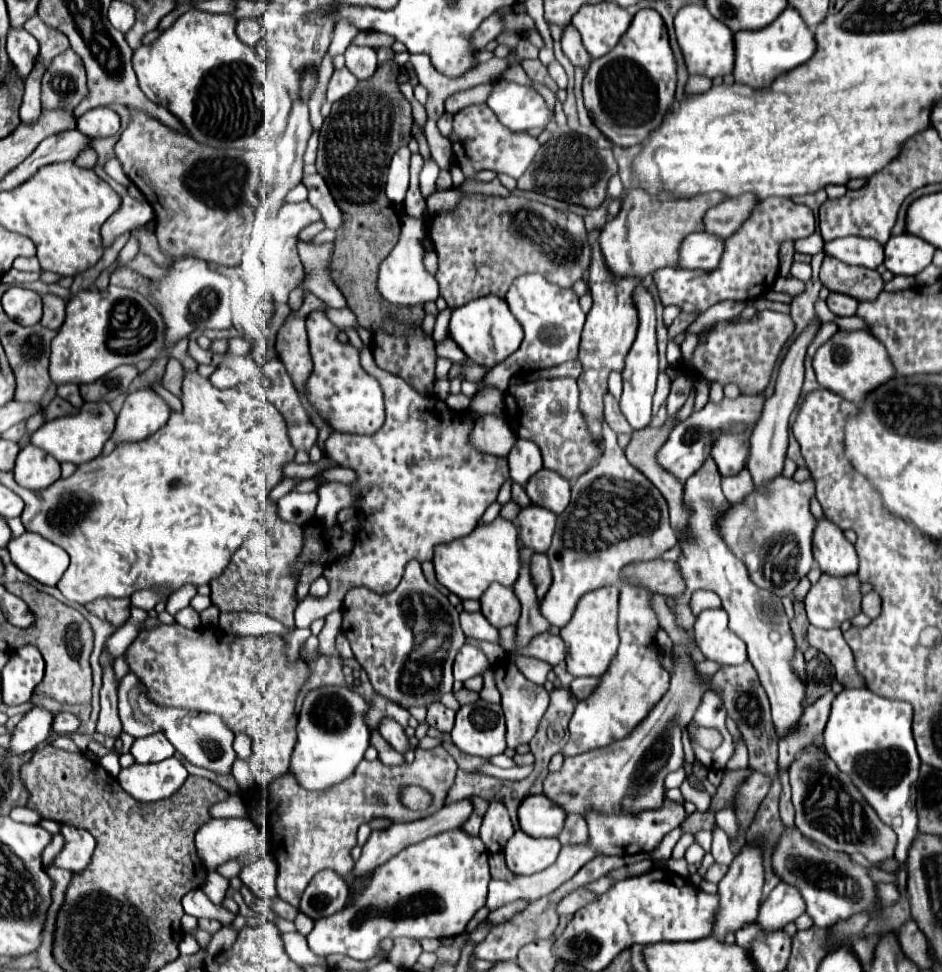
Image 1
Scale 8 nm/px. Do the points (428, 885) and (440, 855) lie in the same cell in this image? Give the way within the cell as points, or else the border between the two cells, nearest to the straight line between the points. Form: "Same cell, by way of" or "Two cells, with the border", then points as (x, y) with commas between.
Same cell, by way of (438, 873)

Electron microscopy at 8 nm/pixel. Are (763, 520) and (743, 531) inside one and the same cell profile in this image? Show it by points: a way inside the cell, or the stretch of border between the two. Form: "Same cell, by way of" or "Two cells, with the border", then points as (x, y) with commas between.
Same cell, by way of (753, 525)

